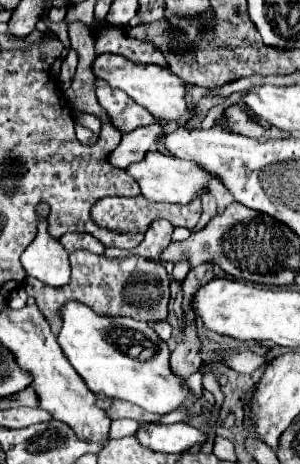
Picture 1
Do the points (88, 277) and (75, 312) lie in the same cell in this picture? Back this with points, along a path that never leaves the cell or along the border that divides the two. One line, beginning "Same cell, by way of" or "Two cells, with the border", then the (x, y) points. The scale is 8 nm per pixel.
Two cells, with the border (56, 336), (58, 336), (62, 329), (62, 308), (69, 301), (83, 303), (83, 305), (93, 309), (95, 313), (105, 317), (126, 317), (131, 319)

